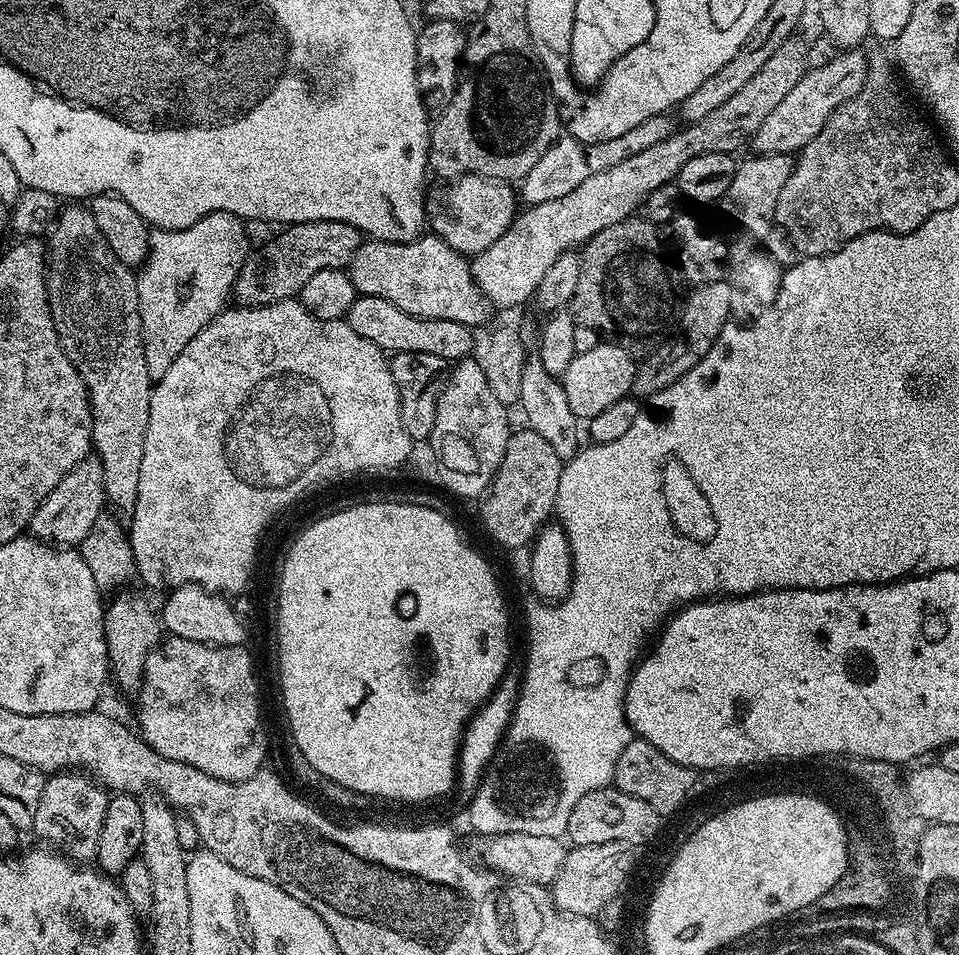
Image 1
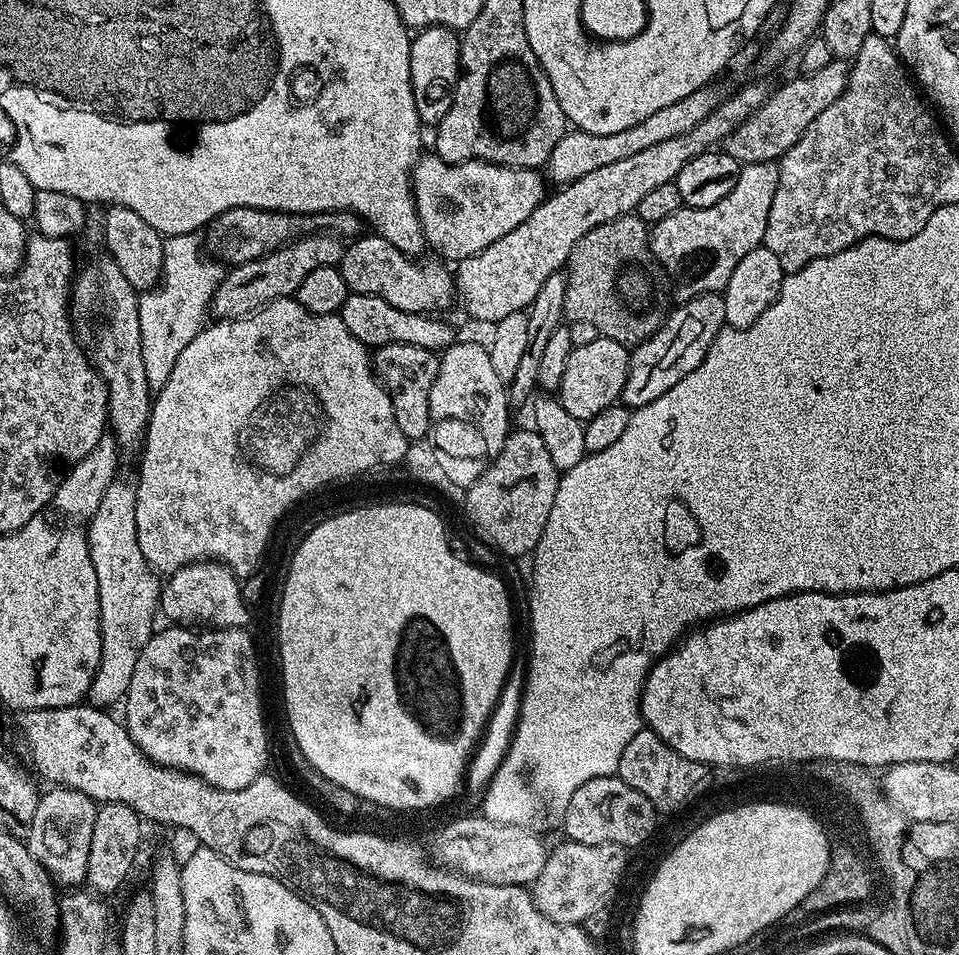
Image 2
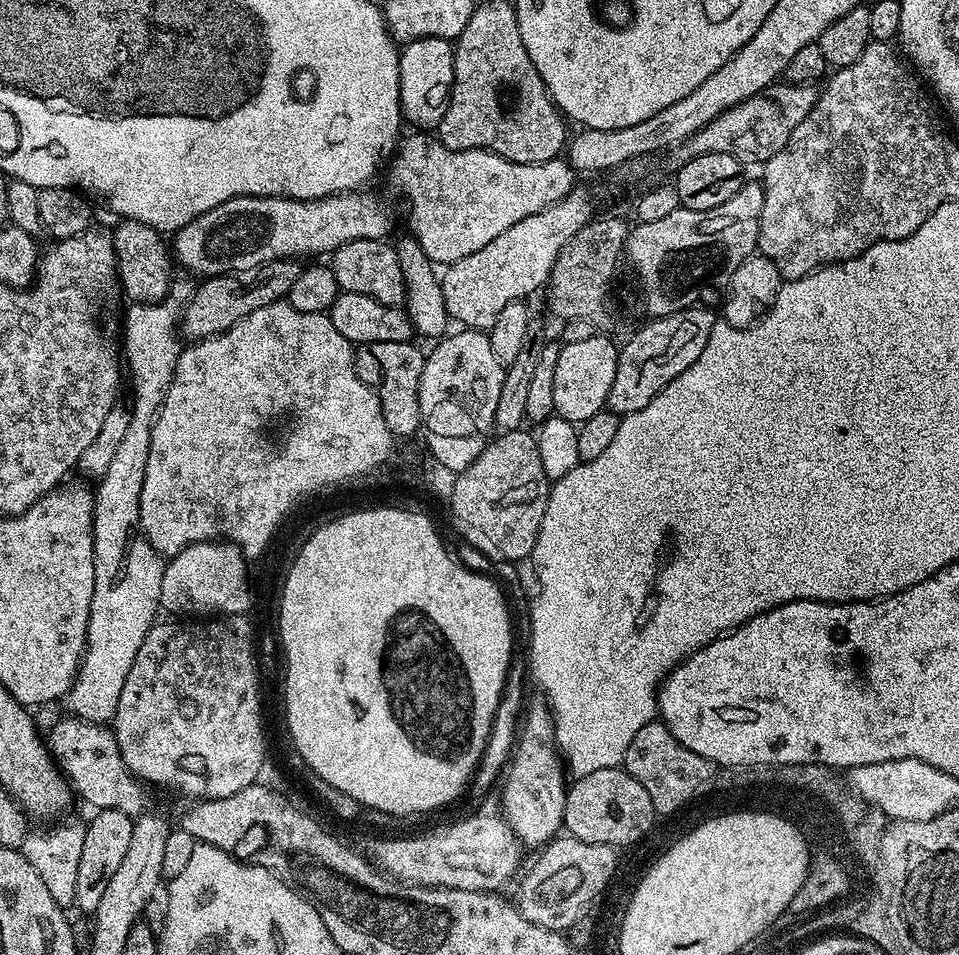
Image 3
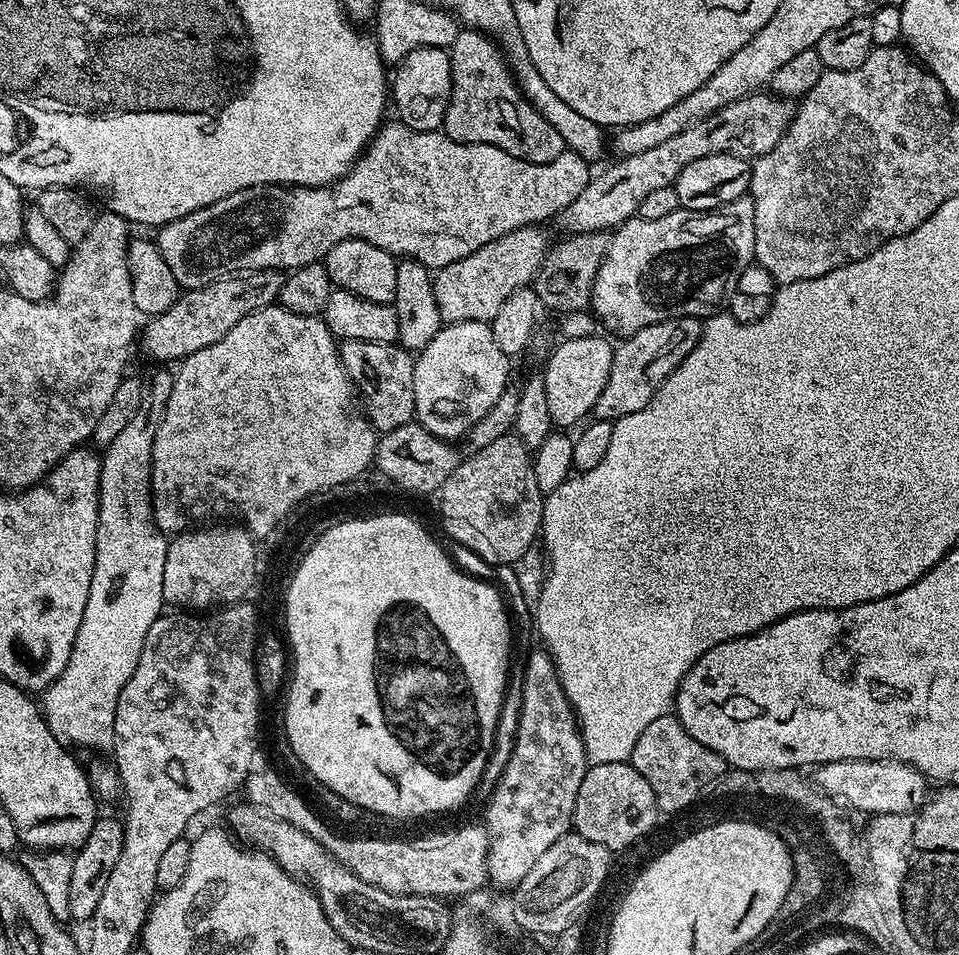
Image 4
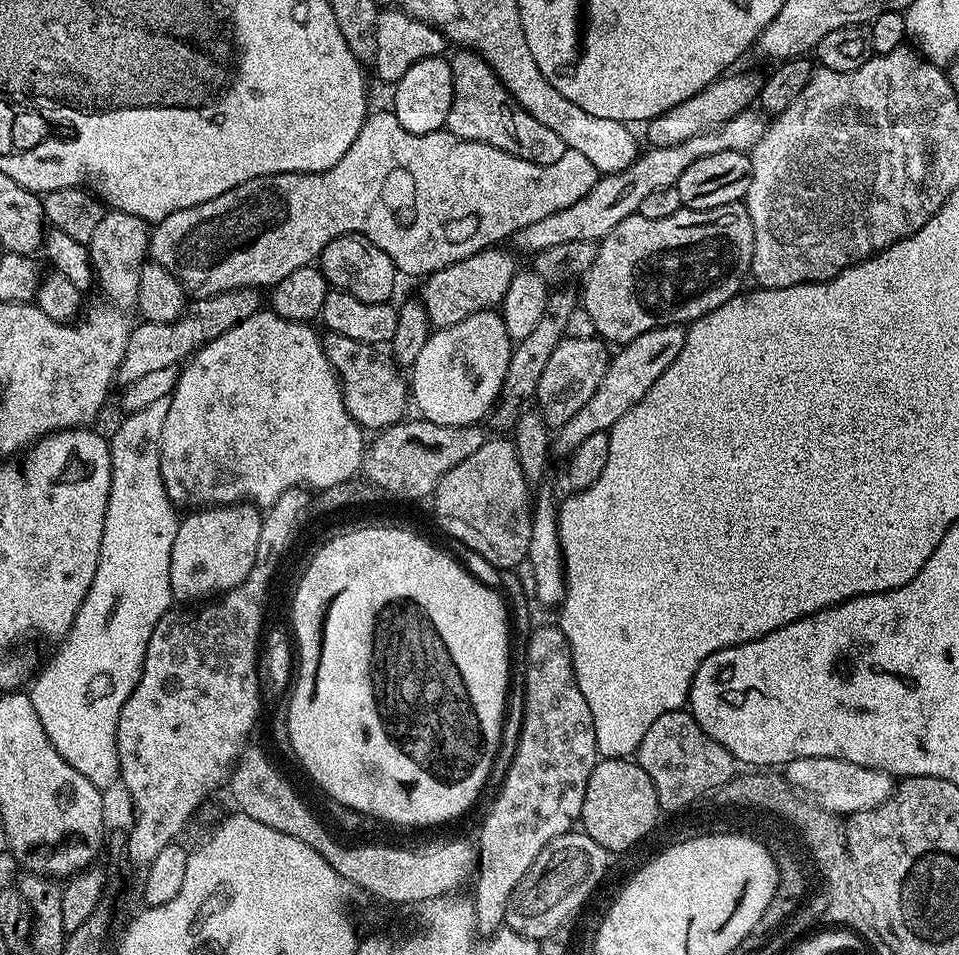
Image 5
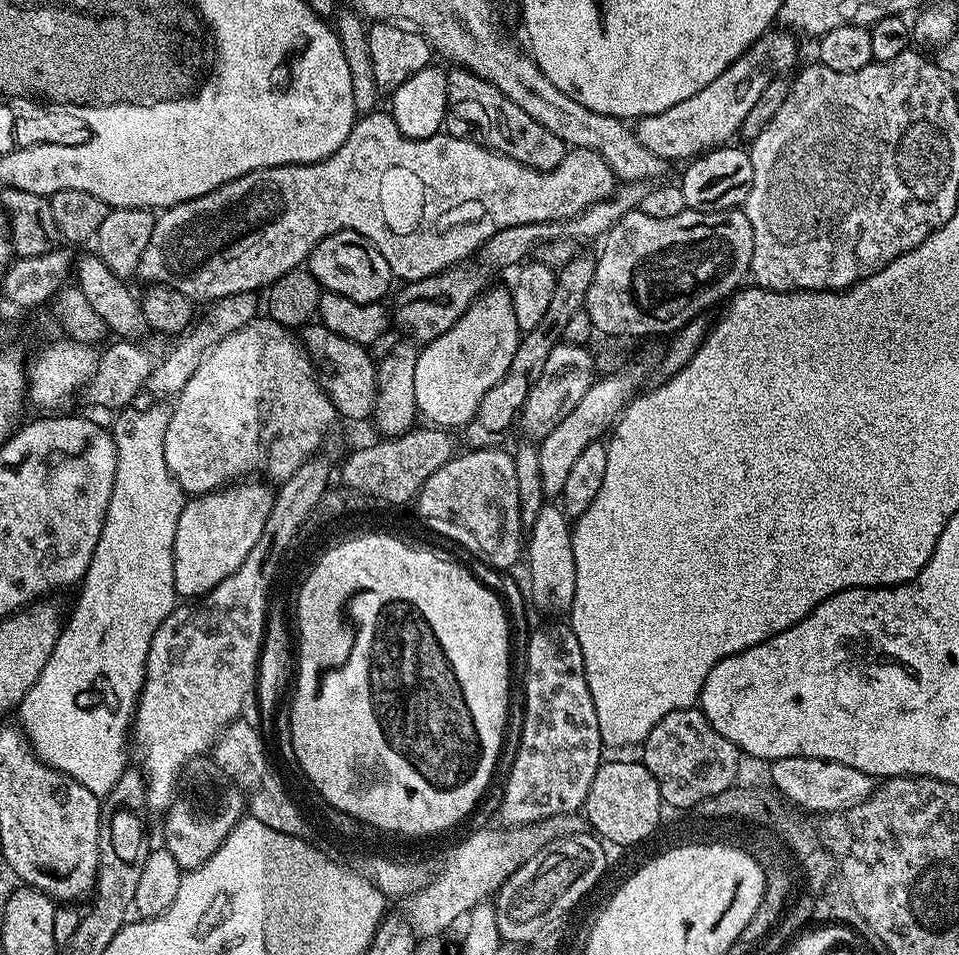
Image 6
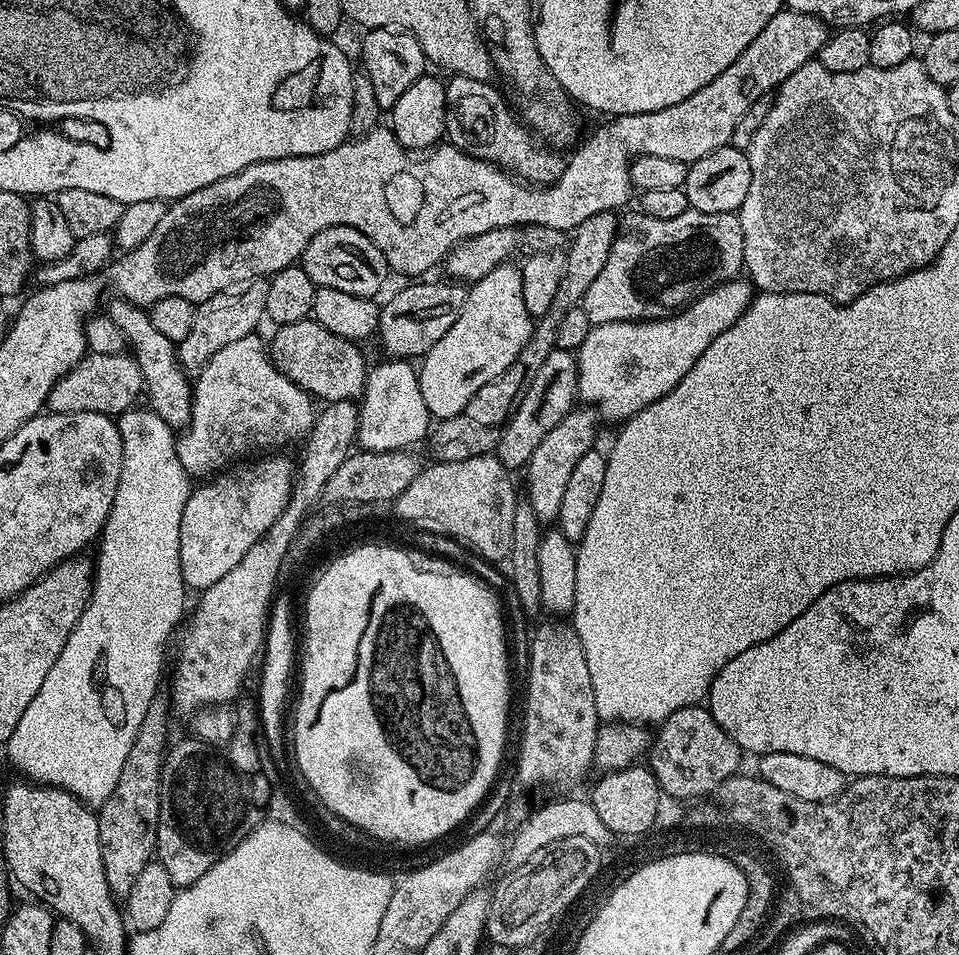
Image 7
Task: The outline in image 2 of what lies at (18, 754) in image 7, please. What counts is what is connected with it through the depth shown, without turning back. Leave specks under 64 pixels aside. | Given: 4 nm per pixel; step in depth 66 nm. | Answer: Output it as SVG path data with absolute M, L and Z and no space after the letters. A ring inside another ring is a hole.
M199 235L167 237L160 282L140 296L138 330L142 332L142 363L149 389L159 390L166 386L166 378L170 378L170 370L174 370L178 354L194 342L209 319L214 290L218 290L226 268L206 252L204 256L203 251L205 249ZM117 478L112 481L112 485L106 490L106 494L102 494L102 502L98 502L98 510L92 516L92 519L87 521L86 535L88 538L88 547L92 550L92 561L94 562L94 570L98 574L98 598L100 599L100 665L94 674L94 682L90 686L88 696L91 703L97 706L112 706L115 702L123 701L124 695L128 692L130 686L130 674L134 674L134 662L138 662L138 654L140 653L140 645L148 641L148 637L154 631L152 619L158 616L158 609L160 607L160 590L162 587L162 580L157 573L152 571L152 567L146 562L146 558L142 558L142 550L138 550L138 538L136 537L136 489L131 483L127 484L123 478Z

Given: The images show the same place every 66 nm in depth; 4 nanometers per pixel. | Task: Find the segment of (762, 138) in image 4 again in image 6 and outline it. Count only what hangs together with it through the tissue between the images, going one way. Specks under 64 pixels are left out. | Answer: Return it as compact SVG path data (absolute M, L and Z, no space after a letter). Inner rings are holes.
M624 182L617 187L611 196L607 196L605 200L590 206L586 210L582 210L582 214L571 216L568 220L530 222L529 224L519 224L518 226L506 226L506 230L498 230L498 234L494 234L494 238L490 238L481 246L478 253L479 263L487 266L489 269L491 269L490 267L513 267L512 269L515 269L517 266L525 263L535 253L536 248L542 246L542 242L550 242L551 240L559 240L561 238L583 242L583 240L594 240L598 236L600 236L599 238L607 237L609 230L627 212L635 212L639 209L645 191L646 188L643 183Z

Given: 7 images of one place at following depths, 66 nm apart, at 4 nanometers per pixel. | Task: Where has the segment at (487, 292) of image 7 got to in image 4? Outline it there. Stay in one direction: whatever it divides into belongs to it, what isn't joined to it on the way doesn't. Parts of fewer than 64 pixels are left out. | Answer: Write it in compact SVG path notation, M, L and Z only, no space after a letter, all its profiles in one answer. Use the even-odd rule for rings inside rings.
M467 320L457 324L445 323L434 334L434 342L430 342L415 357L414 366L414 406L415 419L426 430L449 442L467 437L472 428L498 402L504 388L509 387L508 364L510 358L494 340L491 323L483 320Z

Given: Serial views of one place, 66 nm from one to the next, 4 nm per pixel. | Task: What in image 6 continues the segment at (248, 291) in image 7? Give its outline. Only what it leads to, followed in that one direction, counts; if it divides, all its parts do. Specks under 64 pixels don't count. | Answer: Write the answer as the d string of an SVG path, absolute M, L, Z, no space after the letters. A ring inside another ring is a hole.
M239 292L224 300L211 301L207 305L208 313L201 320L199 317L191 329L179 337L176 342L178 344L169 350L164 364L157 363L153 367L146 385L147 395L156 396L152 398L164 398L160 396L175 398L179 396L181 390L186 386L186 382L190 382L194 370L198 370L198 366L202 366L206 354L210 354L210 350L214 350L214 346L218 346L218 342L222 342L222 338L234 334L234 330L238 330L249 324L250 321L257 319L256 298L258 298L256 292Z

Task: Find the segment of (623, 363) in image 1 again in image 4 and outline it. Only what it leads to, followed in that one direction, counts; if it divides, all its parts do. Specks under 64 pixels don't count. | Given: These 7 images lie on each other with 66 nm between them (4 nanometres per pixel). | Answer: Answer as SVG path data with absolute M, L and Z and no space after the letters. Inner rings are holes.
M603 335L561 339L560 345L548 356L548 365L542 369L542 375L546 382L546 402L550 406L550 418L557 429L568 430L571 424L579 425L585 419L583 416L595 409L598 394L602 394L602 386L606 386L606 378L610 378L614 351L613 341Z

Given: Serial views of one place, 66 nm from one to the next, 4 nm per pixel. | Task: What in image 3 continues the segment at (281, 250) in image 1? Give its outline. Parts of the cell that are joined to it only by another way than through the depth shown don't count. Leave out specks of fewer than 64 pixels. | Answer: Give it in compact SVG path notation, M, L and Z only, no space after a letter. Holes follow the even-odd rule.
M295 259L275 260L250 270L229 272L226 276L209 276L199 281L198 287L188 297L181 313L178 331L185 341L208 340L211 336L230 330L230 326L244 320L262 306L283 301L290 286L298 279L301 265Z

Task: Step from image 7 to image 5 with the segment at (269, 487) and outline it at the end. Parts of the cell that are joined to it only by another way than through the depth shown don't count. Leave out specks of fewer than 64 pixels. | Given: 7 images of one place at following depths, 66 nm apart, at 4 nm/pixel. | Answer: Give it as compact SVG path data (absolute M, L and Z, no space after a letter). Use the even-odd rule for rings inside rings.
M241 502L192 510L185 516L188 517L180 520L178 534L174 534L174 546L170 550L170 590L173 601L200 600L199 602L204 602L209 598L219 597L232 588L237 588L250 574L256 561L262 519L261 509L257 505Z

